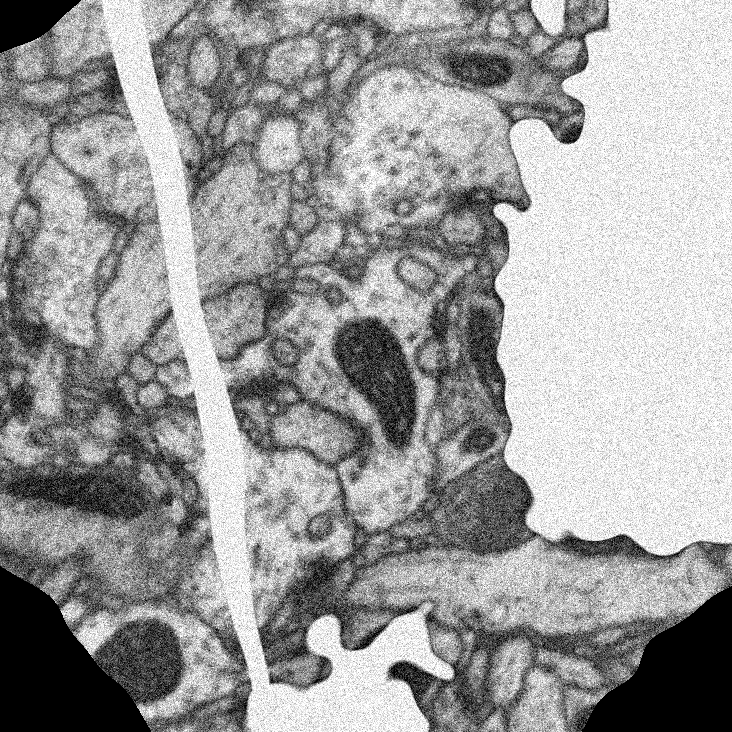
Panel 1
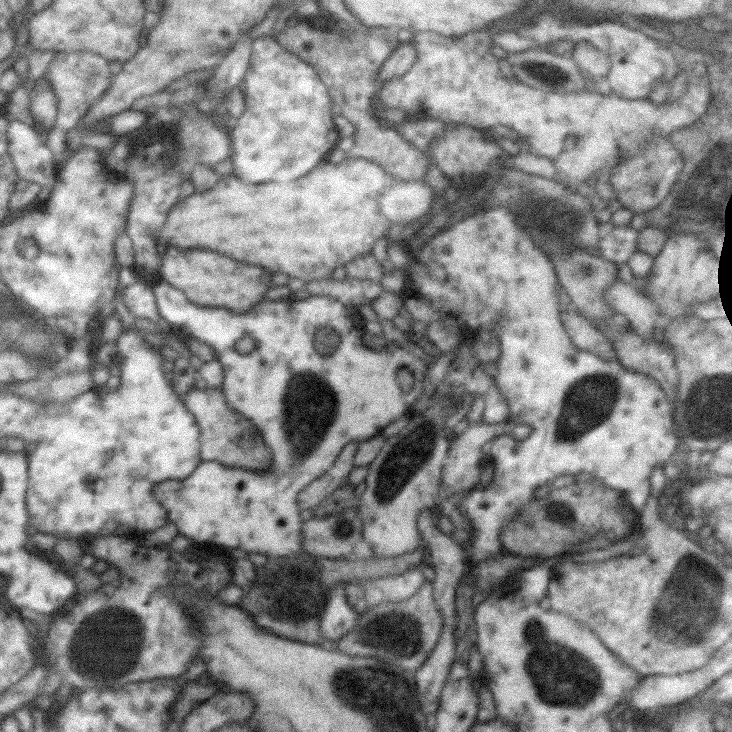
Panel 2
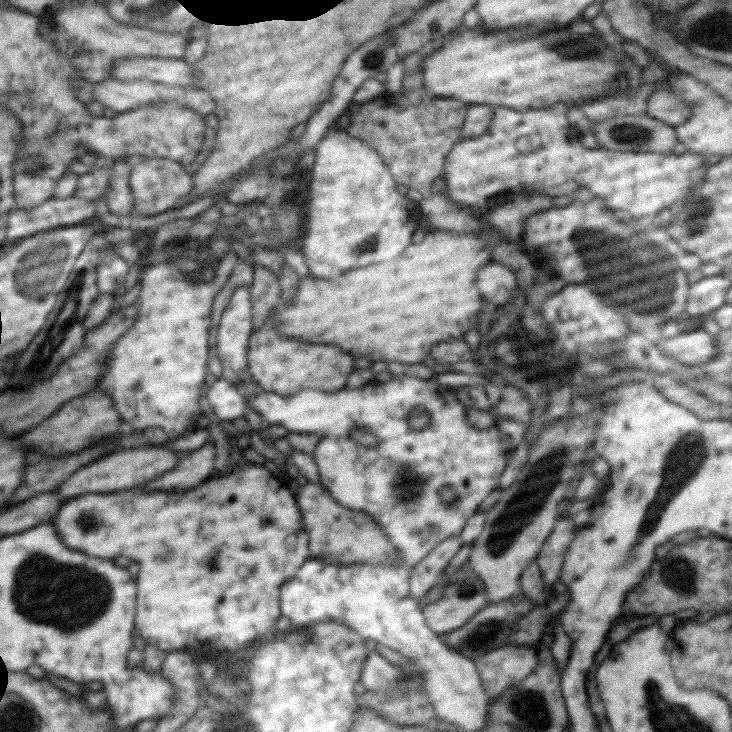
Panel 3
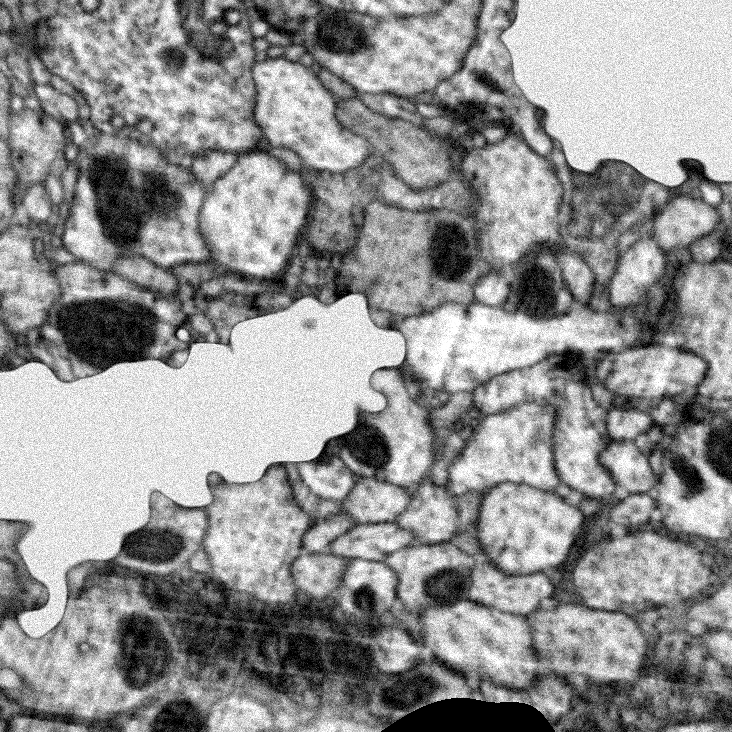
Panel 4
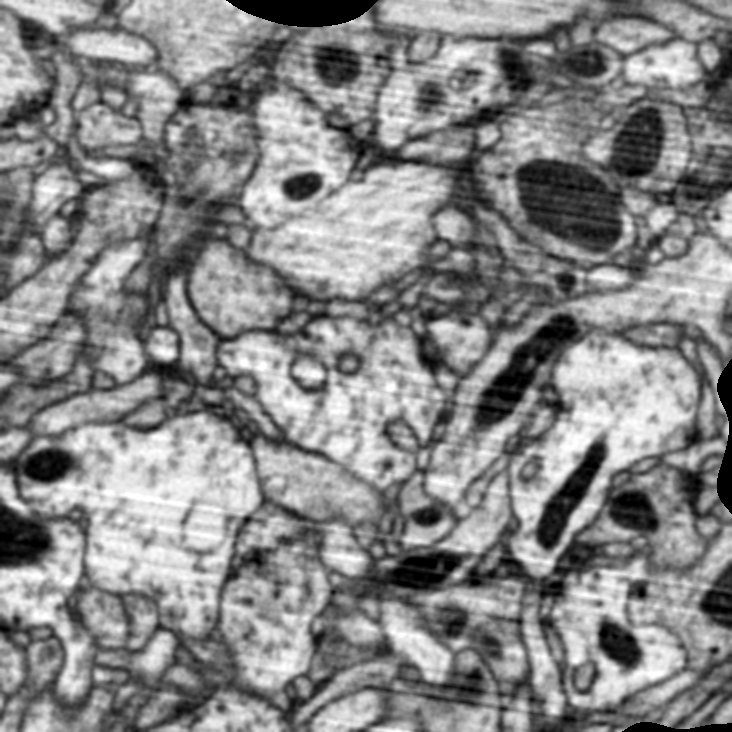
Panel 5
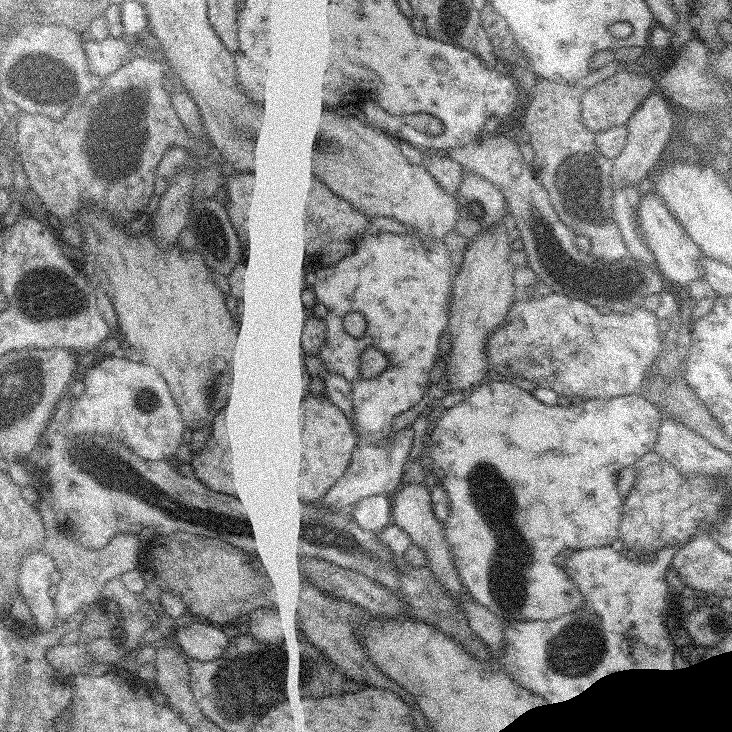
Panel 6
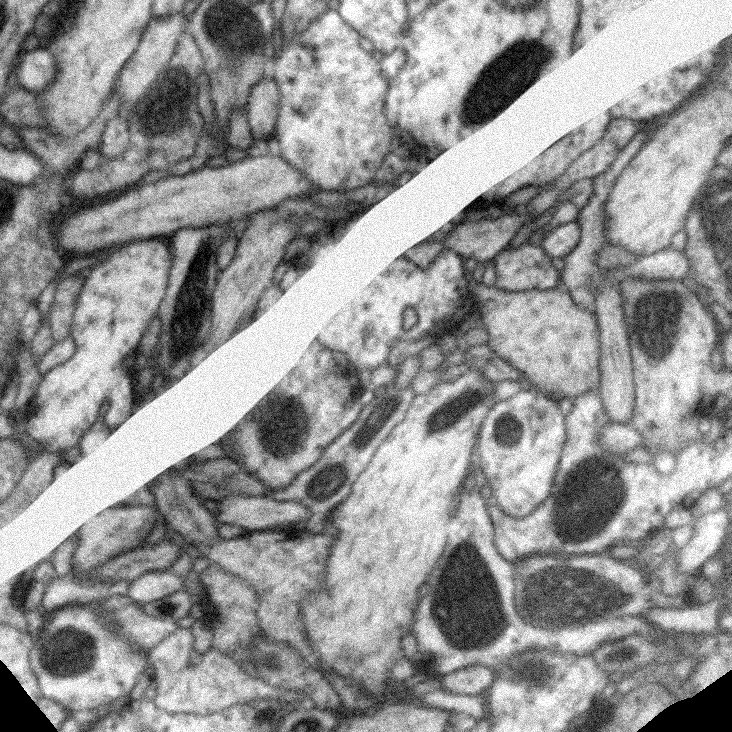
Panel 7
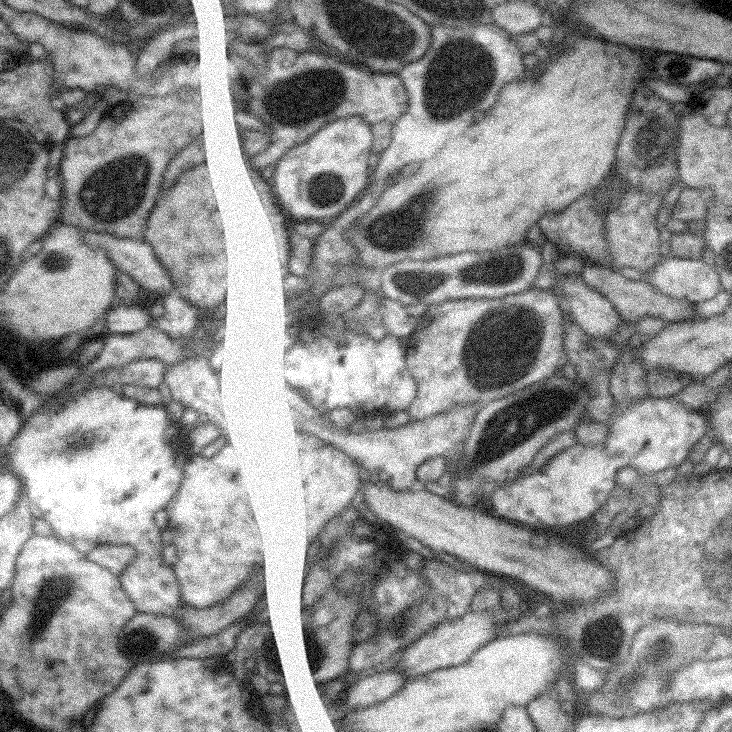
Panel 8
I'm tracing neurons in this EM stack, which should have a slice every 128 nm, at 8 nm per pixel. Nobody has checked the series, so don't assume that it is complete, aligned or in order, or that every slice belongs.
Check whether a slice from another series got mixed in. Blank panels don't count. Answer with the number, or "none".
4

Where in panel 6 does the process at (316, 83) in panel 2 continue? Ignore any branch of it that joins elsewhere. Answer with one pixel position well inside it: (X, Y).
(131, 402)

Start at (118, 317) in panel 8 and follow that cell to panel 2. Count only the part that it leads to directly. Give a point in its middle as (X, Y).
(140, 300)

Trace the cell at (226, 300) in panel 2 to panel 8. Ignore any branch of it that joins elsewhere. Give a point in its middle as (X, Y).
(194, 229)

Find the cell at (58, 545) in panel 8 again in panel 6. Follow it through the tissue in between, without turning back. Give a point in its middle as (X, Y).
(665, 507)

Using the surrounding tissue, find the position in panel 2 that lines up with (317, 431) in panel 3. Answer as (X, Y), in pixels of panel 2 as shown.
(222, 342)

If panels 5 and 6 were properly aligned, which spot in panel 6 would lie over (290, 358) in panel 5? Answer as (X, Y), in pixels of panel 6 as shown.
(363, 381)

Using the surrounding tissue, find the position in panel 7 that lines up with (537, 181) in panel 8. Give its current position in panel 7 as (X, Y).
(346, 566)

